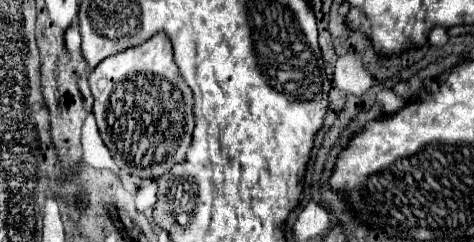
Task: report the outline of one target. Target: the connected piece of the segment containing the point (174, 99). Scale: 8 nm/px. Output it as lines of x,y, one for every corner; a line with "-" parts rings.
164,32
154,34
140,46
130,46
114,56
104,58
90,74
90,90
94,96
94,116
100,136
112,152
118,168
140,178
156,178
168,172
174,164
186,160
186,152
194,130
194,98
192,90
182,80
182,74
172,58
172,44

